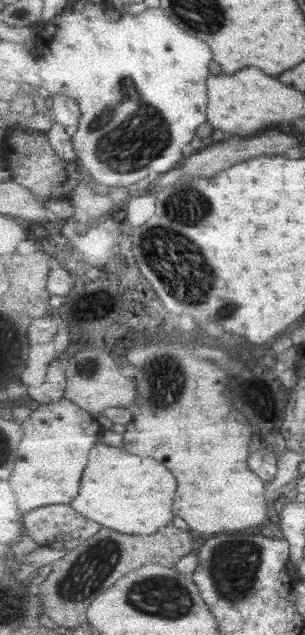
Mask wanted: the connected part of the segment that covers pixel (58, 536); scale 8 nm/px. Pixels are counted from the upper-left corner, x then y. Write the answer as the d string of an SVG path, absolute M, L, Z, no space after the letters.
M50 505L28 512L24 517L25 530L39 546L71 551L84 540L96 536L102 524L84 517L70 505Z

